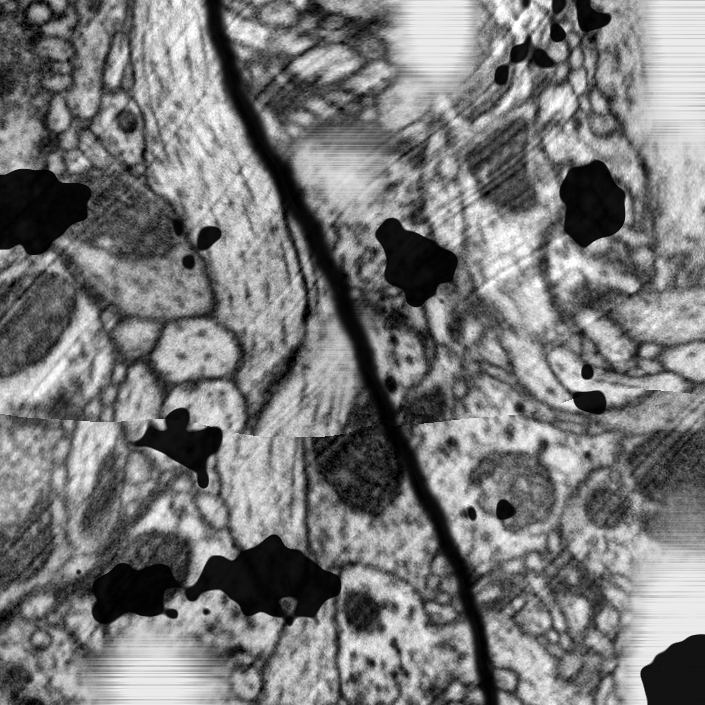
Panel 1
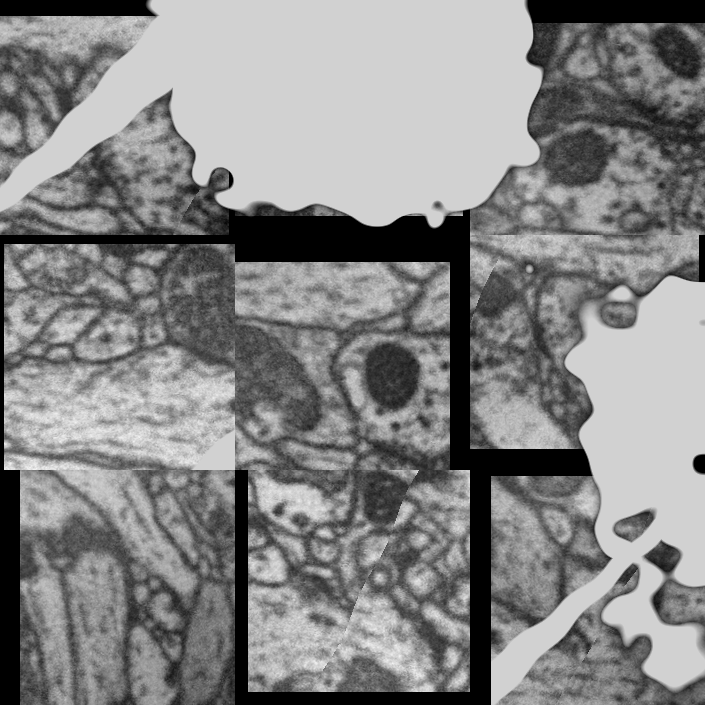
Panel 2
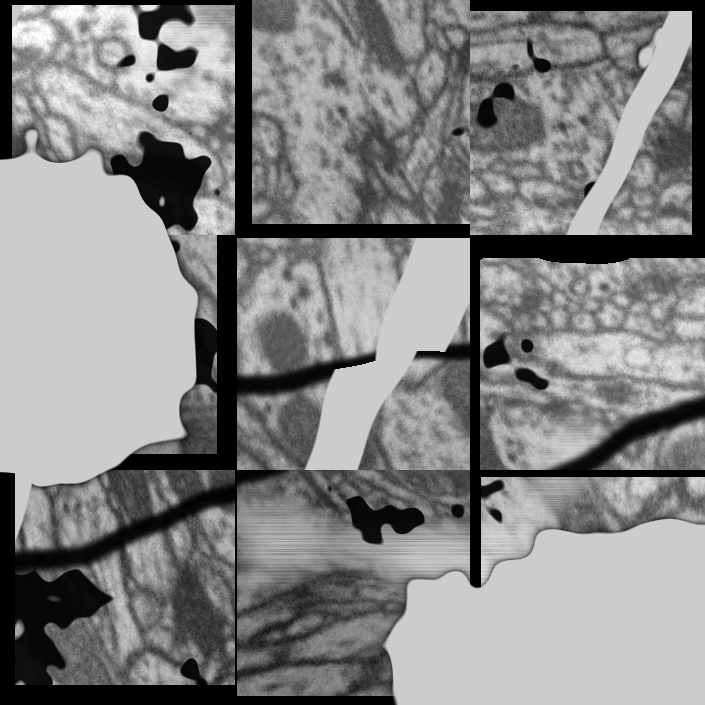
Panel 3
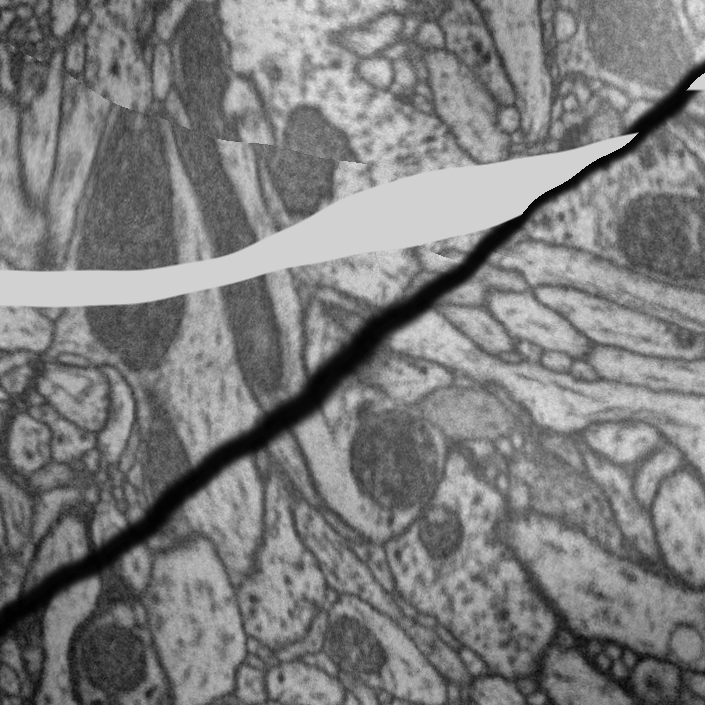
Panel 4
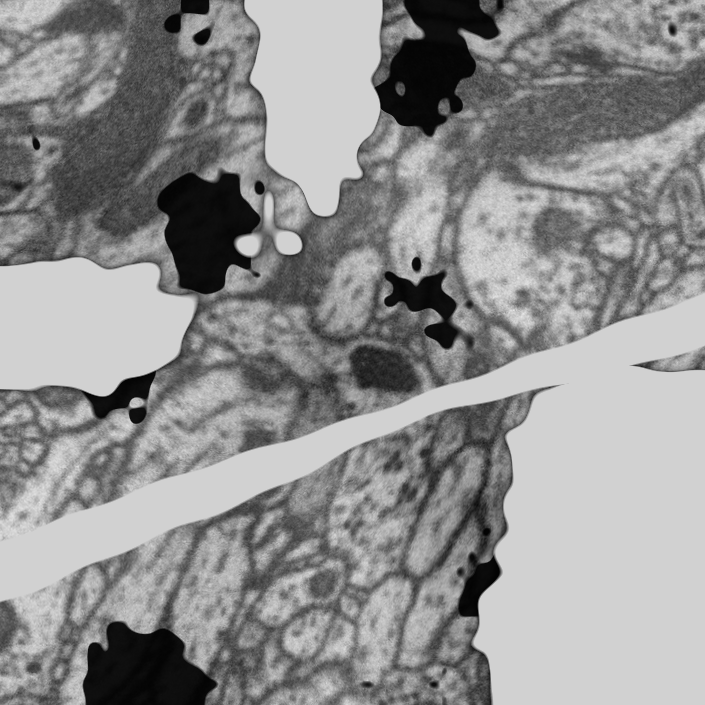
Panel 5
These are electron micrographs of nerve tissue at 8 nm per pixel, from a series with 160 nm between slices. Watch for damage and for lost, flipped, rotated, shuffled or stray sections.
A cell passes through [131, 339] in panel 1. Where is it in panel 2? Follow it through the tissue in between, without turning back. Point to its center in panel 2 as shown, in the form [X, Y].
[587, 547]

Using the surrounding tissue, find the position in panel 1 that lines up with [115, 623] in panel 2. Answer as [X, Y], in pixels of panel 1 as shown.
[621, 326]

